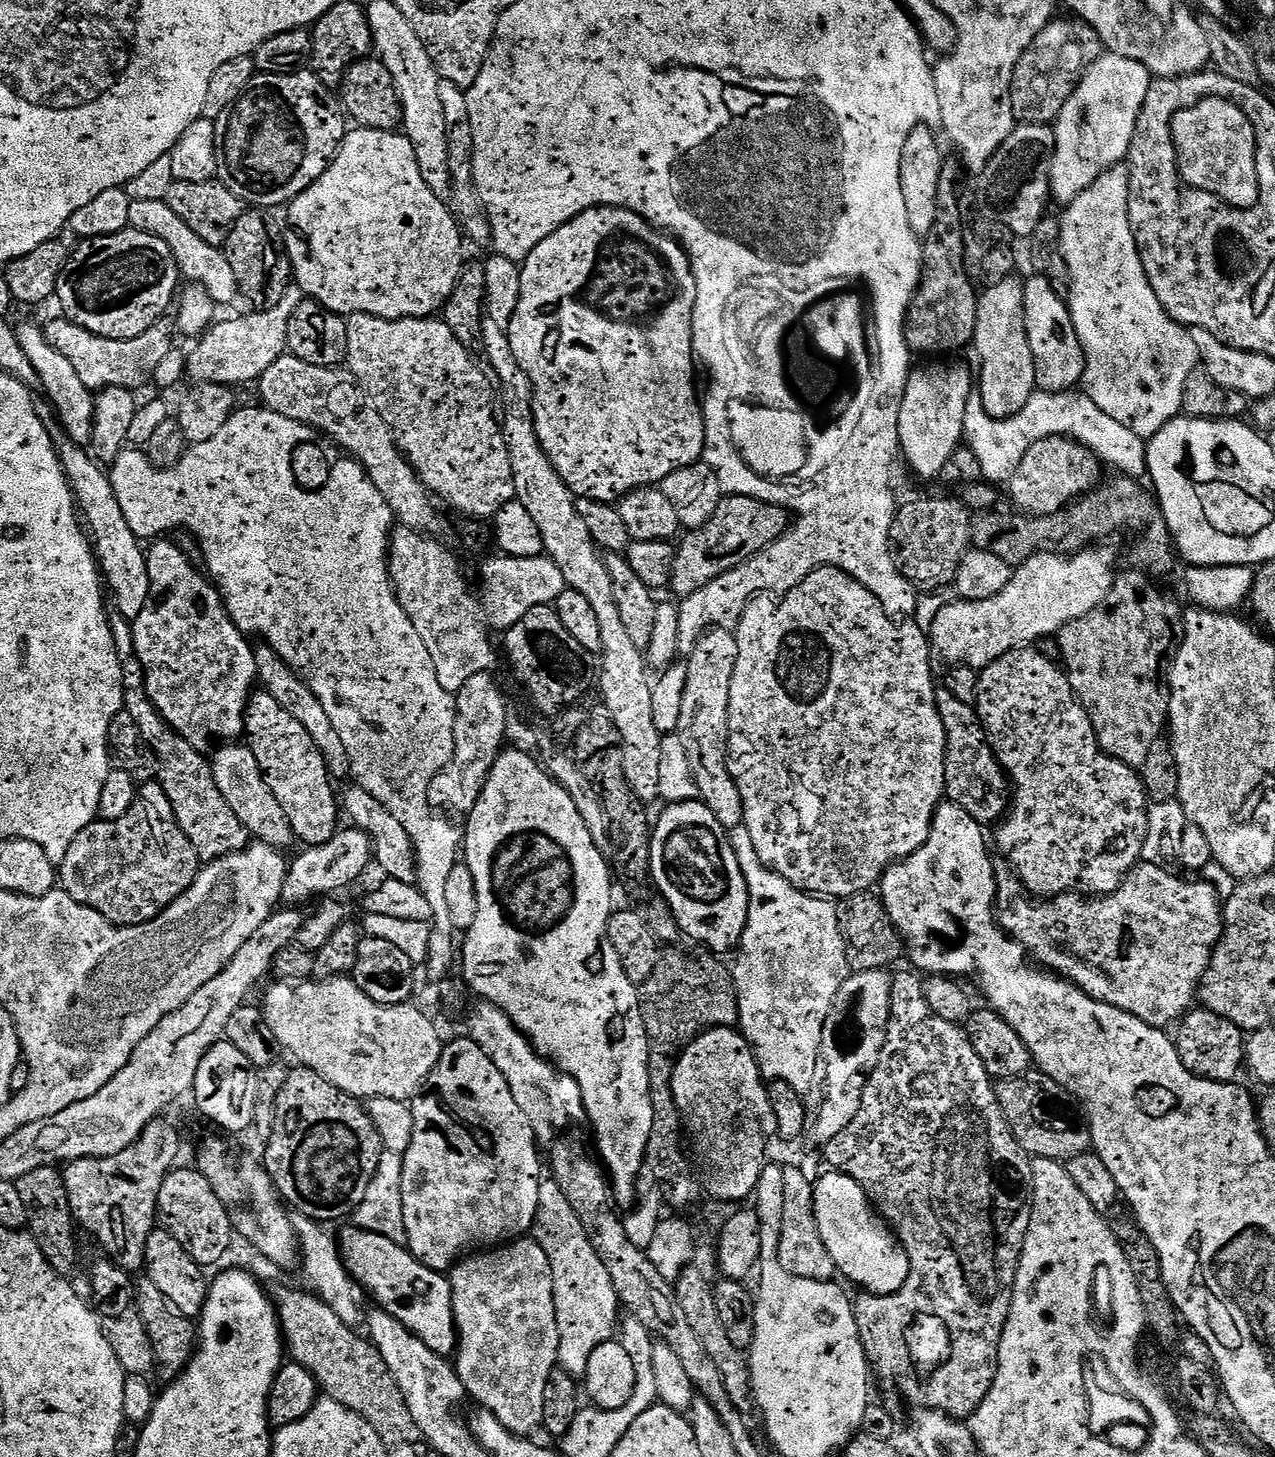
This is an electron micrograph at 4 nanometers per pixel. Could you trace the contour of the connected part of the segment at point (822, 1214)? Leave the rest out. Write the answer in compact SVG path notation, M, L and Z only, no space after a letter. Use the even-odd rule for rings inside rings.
M835 1170L825 1171L825 1176L815 1181L814 1210L822 1242L830 1250L839 1275L853 1280L866 1292L889 1296L909 1283L908 1254L903 1244L890 1231L889 1225L874 1211L863 1186L854 1178Z

